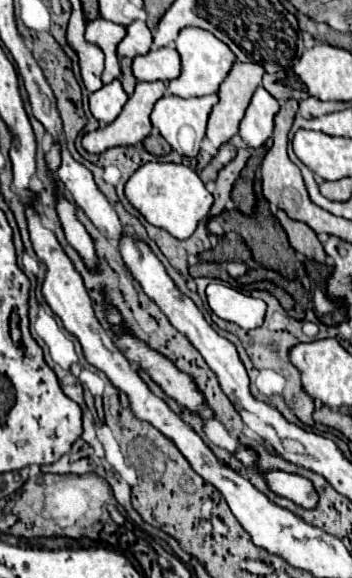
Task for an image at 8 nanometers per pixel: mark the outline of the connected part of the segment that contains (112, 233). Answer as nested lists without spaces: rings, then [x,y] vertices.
[[[65,149],[65,157],[61,157],[61,169],[57,169],[57,179],[61,187],[73,197],[73,201],[85,211],[85,215],[93,221],[95,227],[105,229],[111,239],[119,239],[123,233],[123,225],[105,199],[105,195],[97,189],[93,175],[87,167],[77,163],[69,151]]]

